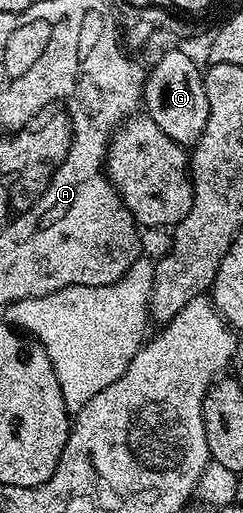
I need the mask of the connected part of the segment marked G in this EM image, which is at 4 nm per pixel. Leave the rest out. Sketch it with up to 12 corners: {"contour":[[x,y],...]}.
{"contour":[[169,49],[143,77],[143,109],[182,147],[205,130],[202,70]]}

